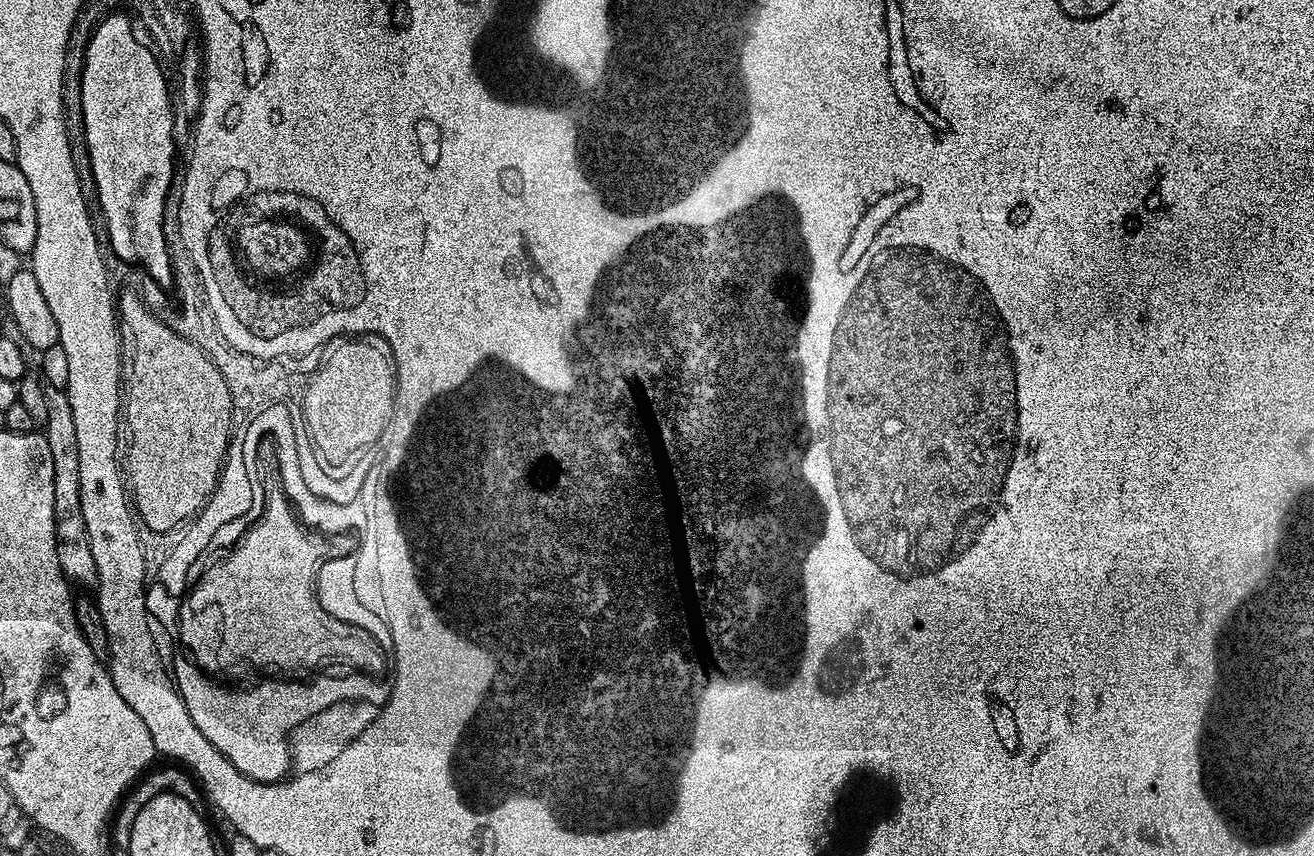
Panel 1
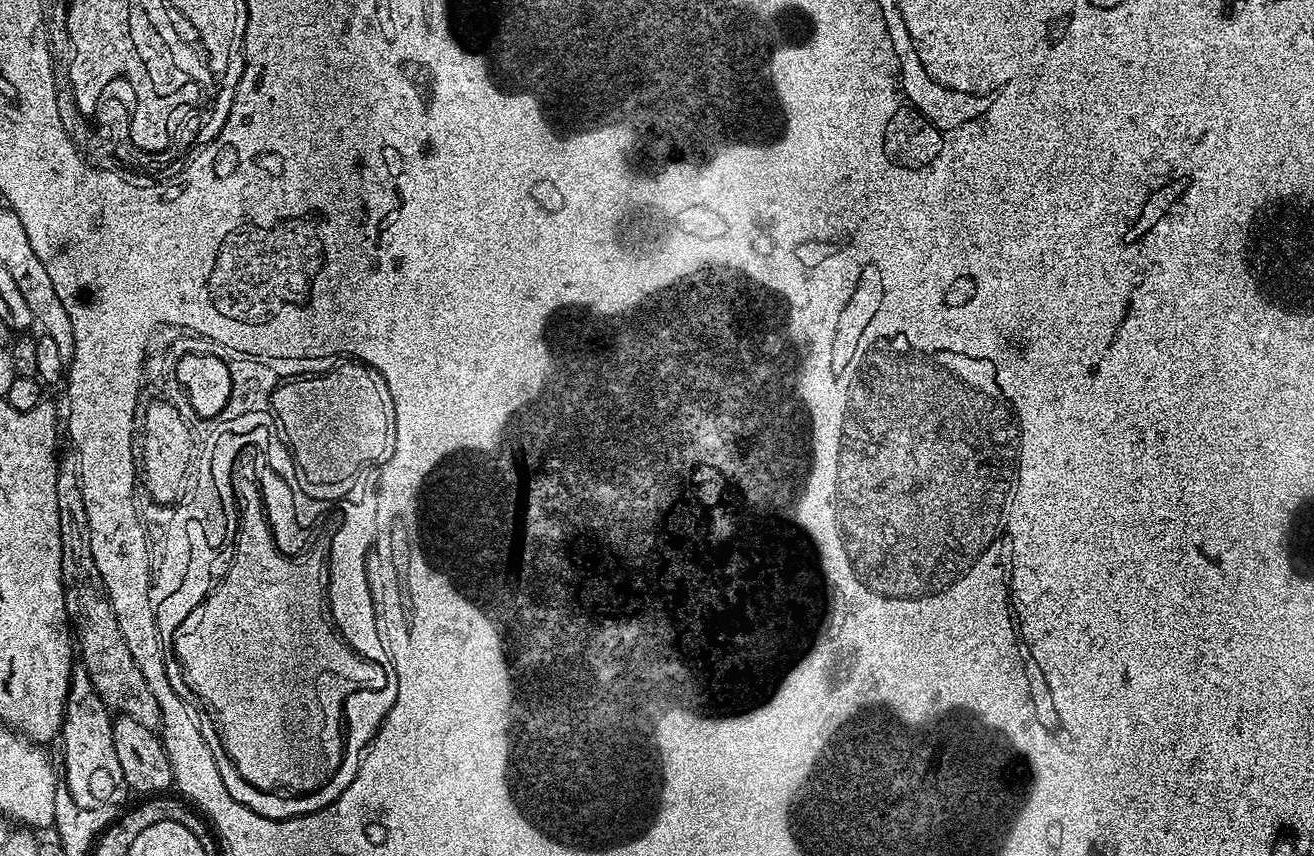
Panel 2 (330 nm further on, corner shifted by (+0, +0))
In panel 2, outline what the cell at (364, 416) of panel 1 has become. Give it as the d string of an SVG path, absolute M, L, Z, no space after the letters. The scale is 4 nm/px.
M341 364L344 364L341 368L325 376L312 376L309 380L292 378L281 383L270 401L271 411L276 411L275 419L288 428L289 445L295 448L303 472L314 482L336 482L372 464L387 465L396 452L396 407L386 378L382 378L377 368L369 368L367 364Z

